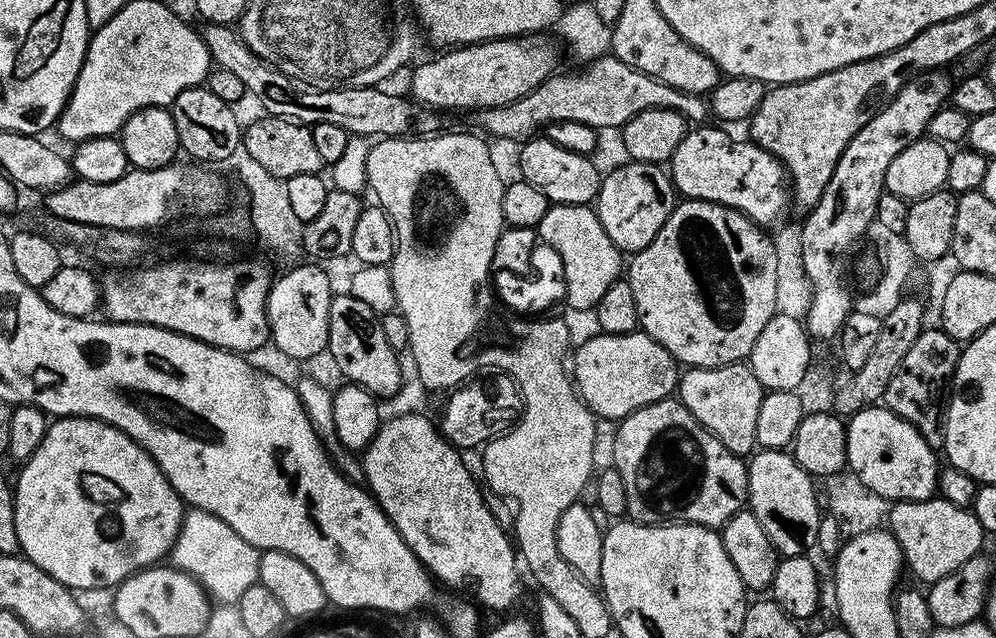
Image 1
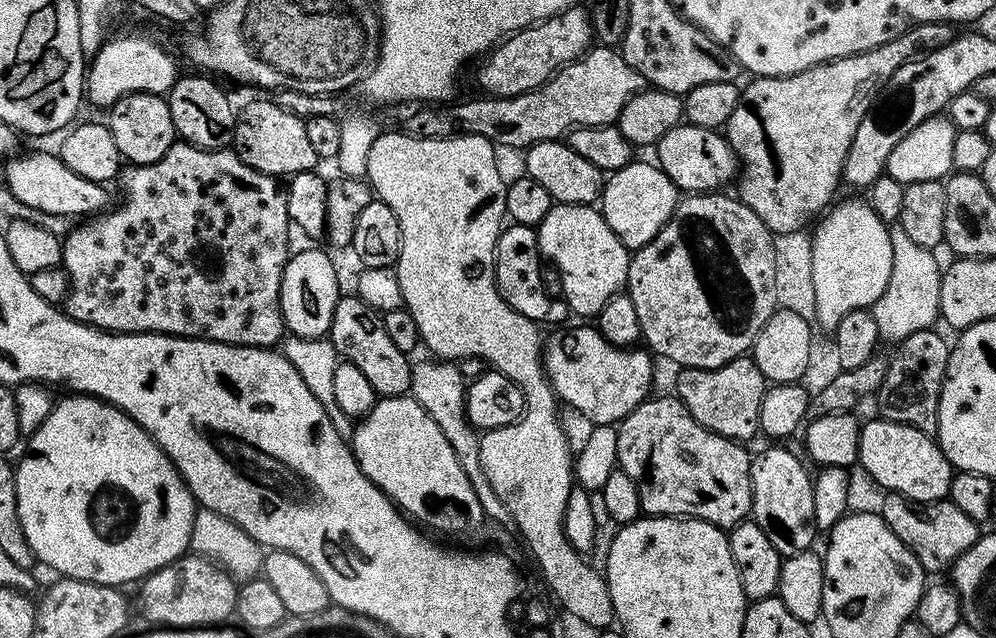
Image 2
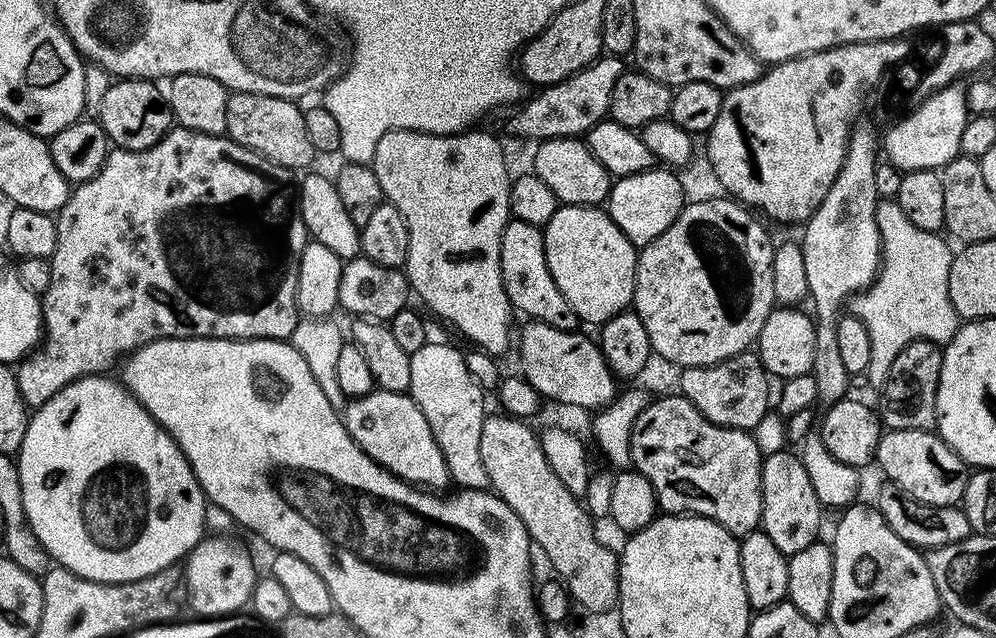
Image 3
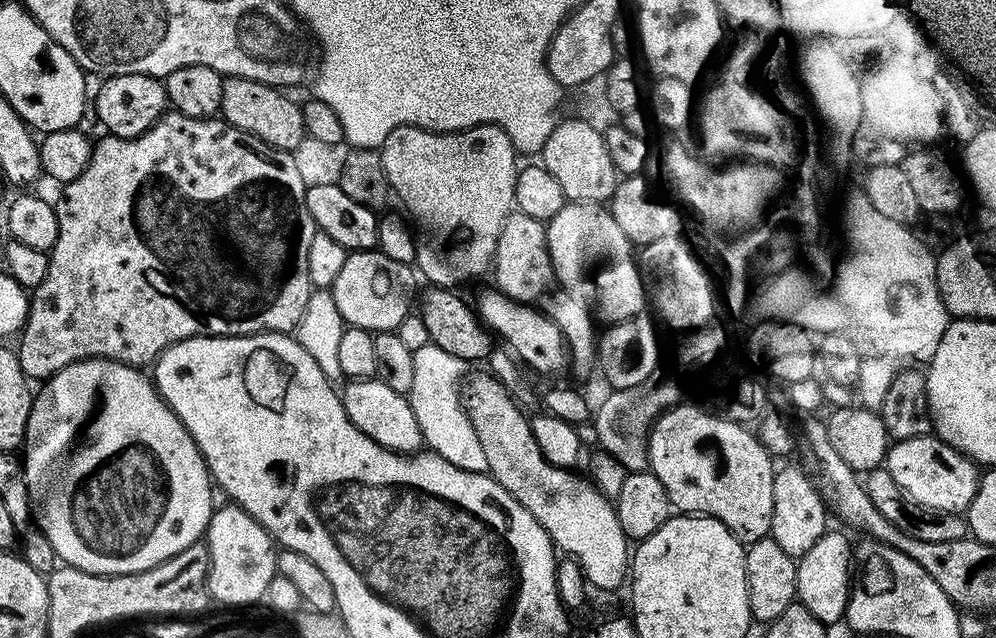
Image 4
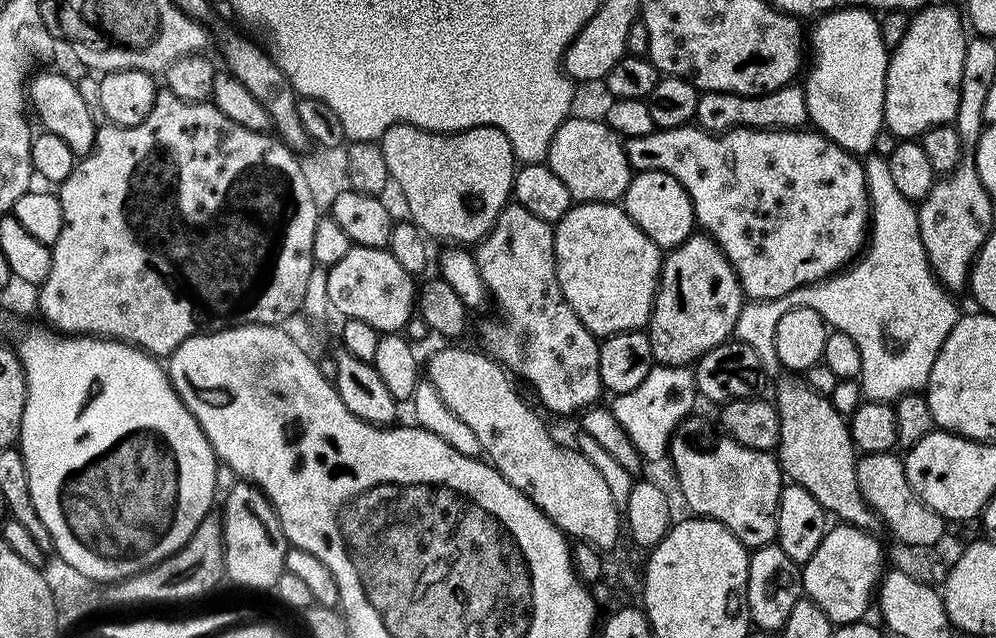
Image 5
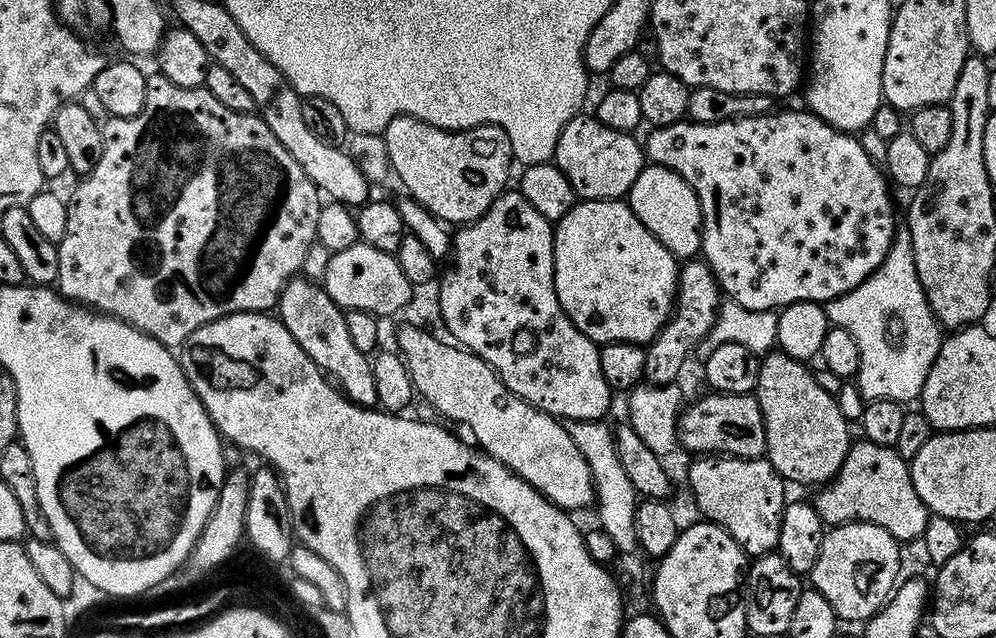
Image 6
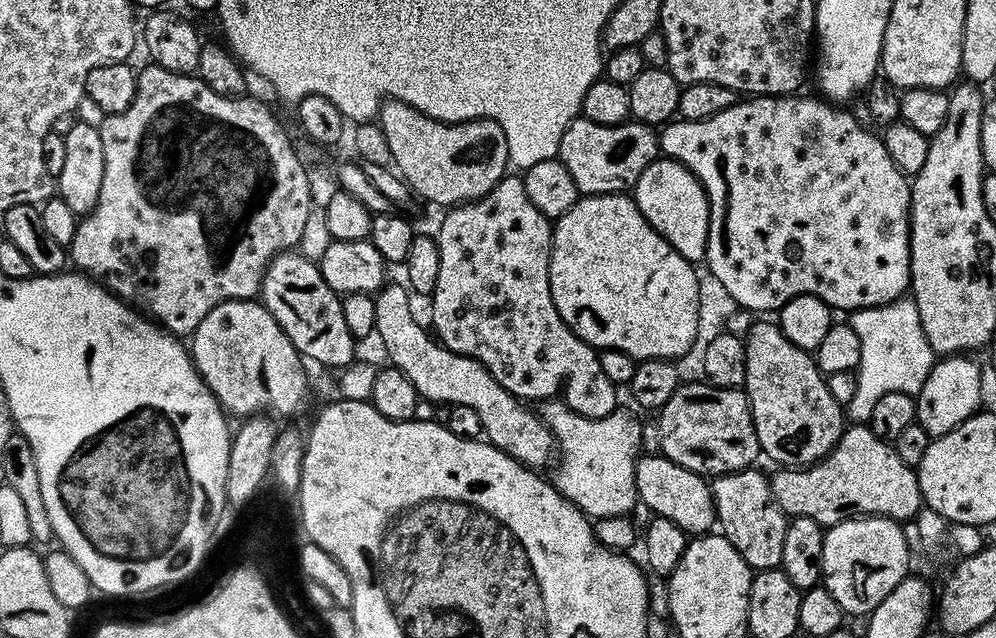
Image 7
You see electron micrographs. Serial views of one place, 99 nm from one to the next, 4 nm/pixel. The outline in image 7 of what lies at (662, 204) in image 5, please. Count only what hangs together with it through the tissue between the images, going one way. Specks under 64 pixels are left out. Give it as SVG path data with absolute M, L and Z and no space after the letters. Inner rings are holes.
M667 158L653 160L650 166L646 166L646 170L642 170L642 174L638 178L634 189L634 199L638 210L642 210L646 222L650 222L650 226L654 226L656 233L664 236L666 242L670 242L670 246L674 246L674 250L678 250L678 254L682 254L682 258L700 262L707 257L708 219L710 218L708 195L704 192L700 179L685 164L679 164L677 160Z

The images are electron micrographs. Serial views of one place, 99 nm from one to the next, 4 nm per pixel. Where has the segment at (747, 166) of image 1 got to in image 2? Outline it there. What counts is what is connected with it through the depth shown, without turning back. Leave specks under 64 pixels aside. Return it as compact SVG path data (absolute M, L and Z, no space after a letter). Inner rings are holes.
M681 122L674 126L654 146L655 163L676 184L677 189L684 194L712 194L723 184L737 179L738 161L736 151L728 145L727 139L717 129L694 126Z

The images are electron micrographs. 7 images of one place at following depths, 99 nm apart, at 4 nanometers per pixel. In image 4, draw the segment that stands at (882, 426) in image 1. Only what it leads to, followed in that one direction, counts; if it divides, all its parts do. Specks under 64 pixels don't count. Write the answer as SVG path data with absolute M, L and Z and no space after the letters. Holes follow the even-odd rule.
M935 434L895 441L888 449L886 467L909 501L934 512L967 513L980 484L977 465Z

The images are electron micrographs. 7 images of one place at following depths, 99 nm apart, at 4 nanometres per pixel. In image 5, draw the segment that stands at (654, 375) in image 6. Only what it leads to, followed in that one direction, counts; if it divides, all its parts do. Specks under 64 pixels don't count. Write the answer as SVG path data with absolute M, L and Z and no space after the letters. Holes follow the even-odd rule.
M693 234L688 237L686 242L682 242L676 248L671 249L663 257L660 265L660 285L656 287L656 304L652 307L652 317L648 319L647 334L650 338L650 346L652 347L652 359L657 365L668 365L670 367L682 367L691 365L693 362L705 356L714 346L723 344L734 333L735 323L738 322L739 312L743 310L746 303L746 297L740 288L740 280L736 277L736 272L732 269L732 263L726 258L726 254L716 245L715 240L707 234Z

